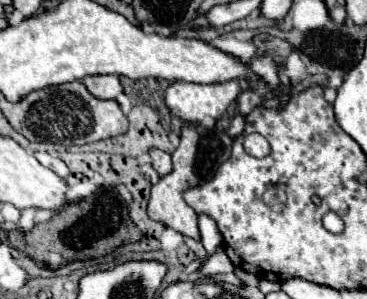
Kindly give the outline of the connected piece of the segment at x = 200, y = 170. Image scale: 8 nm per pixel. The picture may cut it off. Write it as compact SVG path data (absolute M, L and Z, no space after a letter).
M184 124L182 132L180 132L180 144L178 148L172 152L172 160L174 160L174 170L166 176L162 176L150 192L150 200L148 200L148 216L152 220L158 220L190 238L200 238L198 232L198 214L184 202L182 192L190 186L198 186L202 182L208 182L214 172L218 170L218 166L228 160L228 156L232 154L232 138L228 134L222 132L222 140L218 134L218 144L216 144L216 130L206 130L202 124Z

